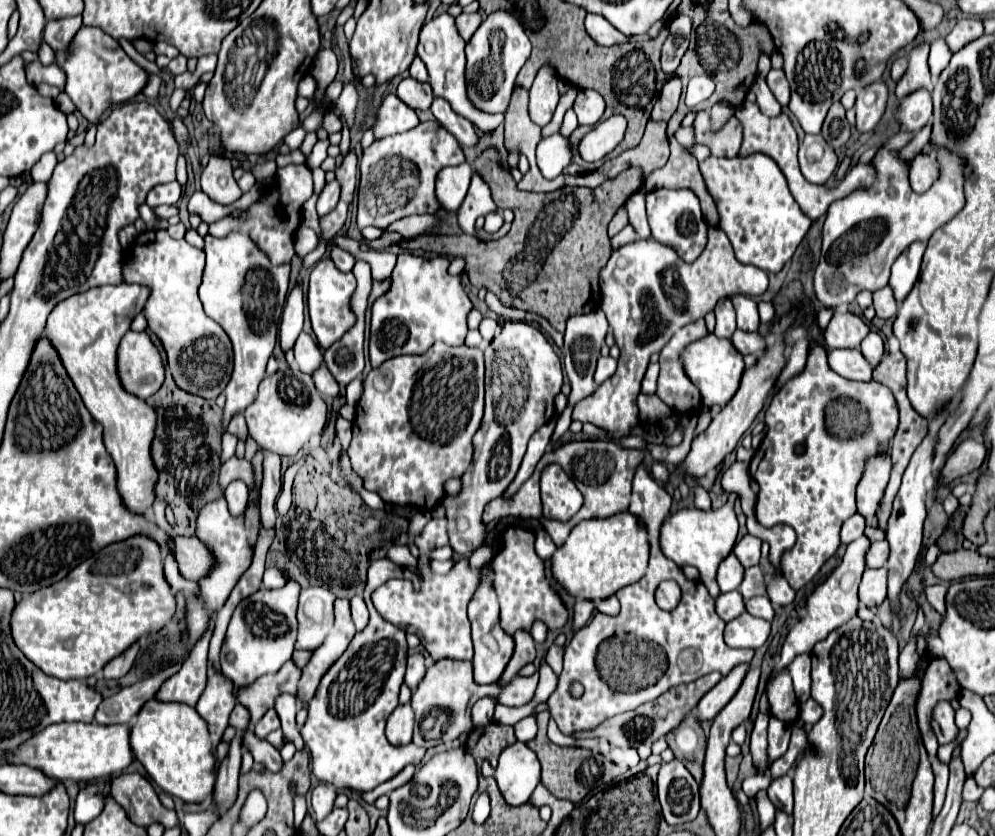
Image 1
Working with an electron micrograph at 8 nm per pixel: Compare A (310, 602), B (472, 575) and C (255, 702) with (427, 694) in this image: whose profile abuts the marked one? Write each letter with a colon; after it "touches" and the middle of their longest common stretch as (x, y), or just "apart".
A: apart
B: touches (452, 659)
C: apart

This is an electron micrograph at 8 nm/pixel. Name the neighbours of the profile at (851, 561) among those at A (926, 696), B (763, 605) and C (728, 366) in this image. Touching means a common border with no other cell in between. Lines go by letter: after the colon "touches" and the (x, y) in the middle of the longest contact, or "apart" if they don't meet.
A: apart
B: apart
C: apart

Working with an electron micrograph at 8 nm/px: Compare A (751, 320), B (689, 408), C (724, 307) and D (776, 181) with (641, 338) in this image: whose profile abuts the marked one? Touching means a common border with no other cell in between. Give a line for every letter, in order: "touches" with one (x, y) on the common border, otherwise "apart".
A: touches (741, 294)
B: touches (677, 330)
C: touches (719, 300)
D: touches (735, 253)

